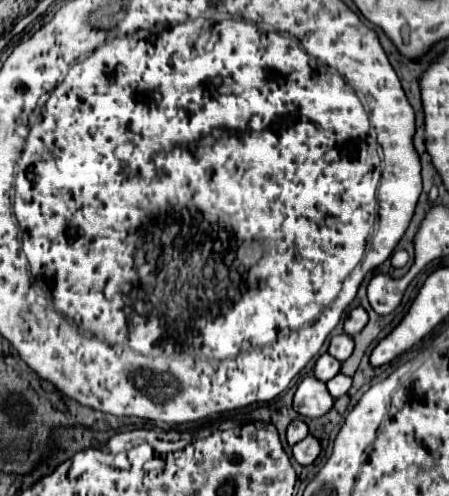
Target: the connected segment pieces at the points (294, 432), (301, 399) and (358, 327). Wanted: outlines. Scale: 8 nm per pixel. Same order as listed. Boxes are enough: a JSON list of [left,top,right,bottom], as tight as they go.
[[287,420,309,446],[293,378,333,418],[345,306,367,336]]

